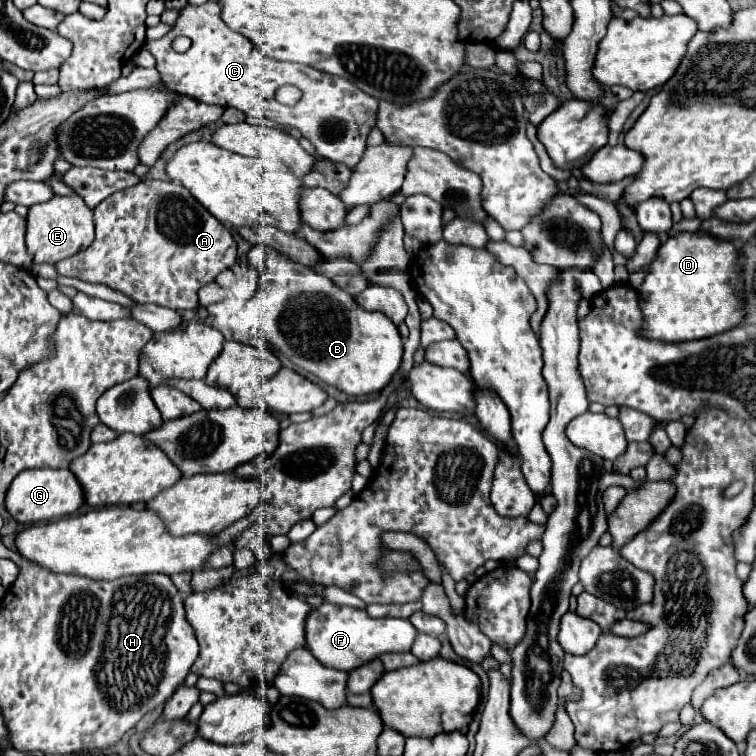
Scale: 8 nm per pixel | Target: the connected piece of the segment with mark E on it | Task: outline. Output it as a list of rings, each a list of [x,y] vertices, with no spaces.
[[[55,196],[49,202],[33,204],[27,214],[27,252],[33,256],[33,260],[41,258],[45,264],[57,264],[59,260],[65,260],[93,244],[95,232],[93,232],[93,212],[81,202],[81,196]]]

